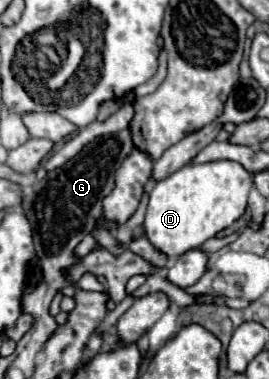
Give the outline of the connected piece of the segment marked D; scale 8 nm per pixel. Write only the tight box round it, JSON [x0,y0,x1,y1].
[145,161,253,257]

